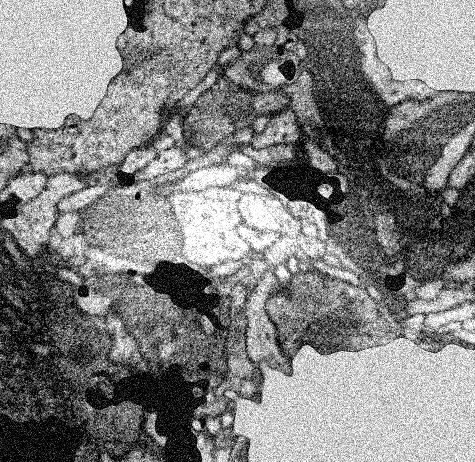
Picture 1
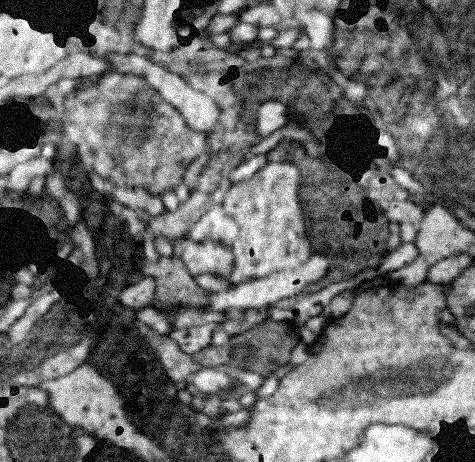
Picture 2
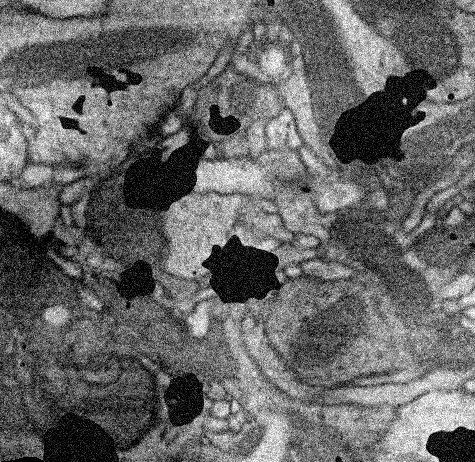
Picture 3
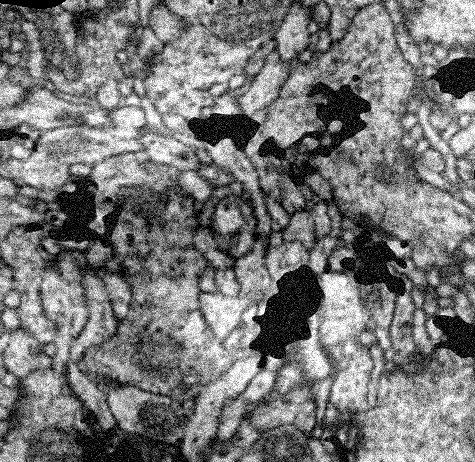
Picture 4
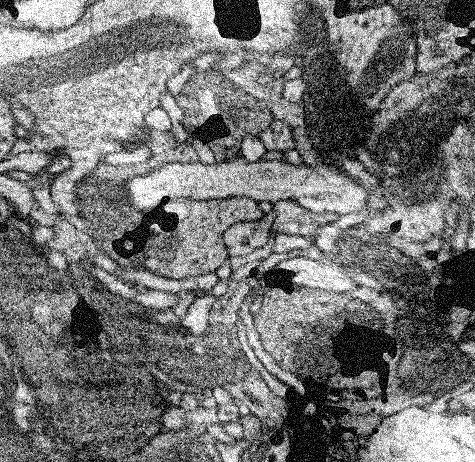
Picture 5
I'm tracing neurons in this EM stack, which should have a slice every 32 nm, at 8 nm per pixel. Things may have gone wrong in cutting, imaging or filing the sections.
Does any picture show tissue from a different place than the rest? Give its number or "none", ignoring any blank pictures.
4

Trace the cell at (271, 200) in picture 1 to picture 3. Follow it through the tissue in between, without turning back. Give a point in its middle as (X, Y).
(270, 225)

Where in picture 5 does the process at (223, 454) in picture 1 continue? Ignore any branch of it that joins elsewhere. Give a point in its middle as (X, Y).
(215, 431)

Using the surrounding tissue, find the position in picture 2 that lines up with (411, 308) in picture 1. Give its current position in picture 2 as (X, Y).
(55, 162)

